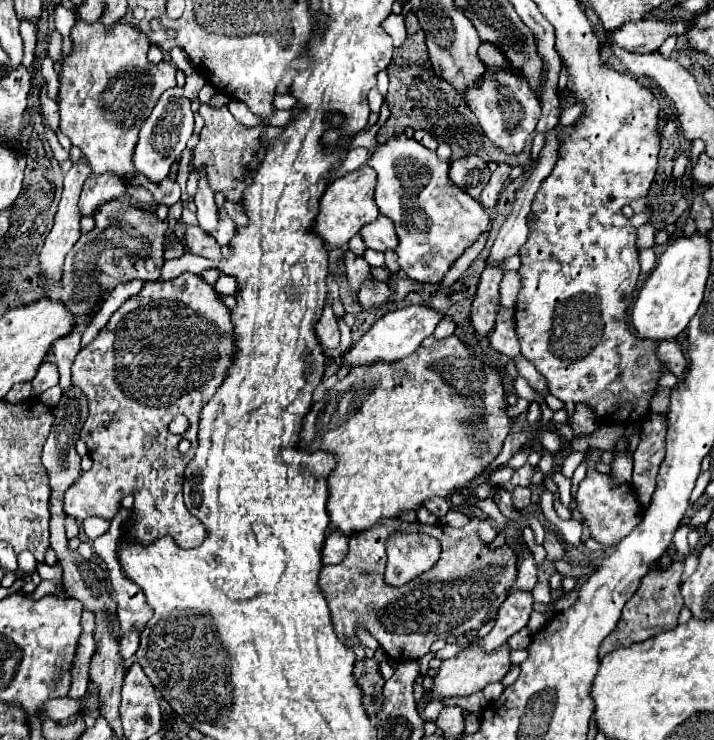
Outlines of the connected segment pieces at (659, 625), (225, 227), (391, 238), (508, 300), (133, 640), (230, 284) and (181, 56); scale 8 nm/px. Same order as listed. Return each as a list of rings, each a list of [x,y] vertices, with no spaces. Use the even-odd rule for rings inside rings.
[[[673,562],[669,568],[651,568],[643,576],[633,598],[623,606],[623,614],[621,620],[617,622],[617,628],[601,642],[599,656],[605,656],[607,652],[613,652],[619,646],[631,646],[635,642],[643,642],[651,636],[657,636],[659,632],[675,628],[677,616],[683,608],[683,598],[679,592],[681,574],[683,574],[683,562]]]
[[[229,215],[219,219],[218,226],[210,234],[221,246],[228,246],[233,238],[235,229]]]
[[[379,216],[375,222],[371,222],[371,226],[363,226],[359,234],[365,240],[367,248],[373,248],[373,250],[385,252],[387,248],[393,250],[399,244],[399,238],[395,238],[393,222],[387,216]]]
[[[515,270],[507,272],[501,280],[501,304],[505,308],[515,308],[515,298],[519,294],[519,286],[521,286],[521,278],[519,274],[515,274]]]
[[[131,630],[119,642],[119,656],[121,658],[133,658],[135,652],[137,652],[137,648],[139,648],[139,632]]]
[[[221,274],[219,282],[215,284],[215,290],[223,296],[235,296],[237,294],[237,280],[227,276],[227,274]]]
[[[174,47],[171,50],[170,55],[175,65],[178,68],[182,69],[186,75],[190,74],[193,71],[194,66],[191,64],[189,57],[182,48]]]

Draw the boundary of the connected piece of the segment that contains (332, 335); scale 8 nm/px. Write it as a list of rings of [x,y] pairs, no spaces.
[[[329,304],[323,306],[323,314],[315,324],[315,334],[319,344],[323,346],[323,350],[331,350],[339,346],[339,326],[333,314],[333,308]]]

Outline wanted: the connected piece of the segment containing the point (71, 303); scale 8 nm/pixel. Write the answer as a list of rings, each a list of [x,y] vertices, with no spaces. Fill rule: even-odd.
[[[115,200],[103,204],[95,212],[95,228],[81,236],[71,252],[65,258],[63,280],[61,280],[61,302],[79,318],[79,326],[67,334],[67,338],[55,340],[53,354],[55,364],[59,368],[61,380],[59,386],[67,390],[71,384],[71,364],[81,348],[81,334],[91,324],[93,318],[87,318],[87,310],[99,302],[99,290],[113,292],[119,284],[131,280],[157,280],[163,266],[163,234],[167,232],[167,222],[157,220],[157,216],[149,210],[141,210],[127,202]]]

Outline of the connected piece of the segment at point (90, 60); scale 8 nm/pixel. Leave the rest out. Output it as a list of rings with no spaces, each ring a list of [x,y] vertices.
[[[77,22],[71,28],[71,42],[71,52],[63,54],[63,36],[59,30],[53,30],[47,46],[49,58],[61,62],[57,94],[61,132],[83,152],[91,174],[113,172],[125,182],[125,188],[131,190],[135,202],[155,206],[151,192],[135,184],[137,170],[133,166],[133,152],[139,140],[139,126],[143,126],[147,114],[151,114],[151,106],[155,106],[165,90],[175,86],[175,68],[167,60],[159,64],[149,62],[147,50],[151,44],[139,30],[125,22],[115,22],[113,30],[103,30],[99,22]]]

